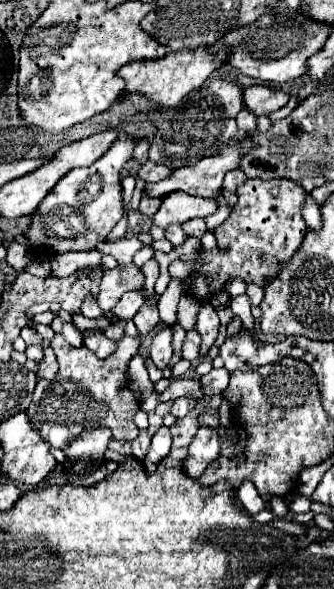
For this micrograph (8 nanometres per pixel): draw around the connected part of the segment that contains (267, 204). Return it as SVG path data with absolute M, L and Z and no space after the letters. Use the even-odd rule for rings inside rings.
M249 178L239 186L237 196L239 202L231 216L213 230L217 250L211 250L211 256L203 256L205 266L193 274L191 294L201 302L209 302L211 296L231 278L243 278L247 284L267 286L269 280L275 278L279 264L289 260L305 238L301 210L307 194L297 186L297 182L283 178L261 182L261 178ZM221 248L229 248L229 252L221 254Z

